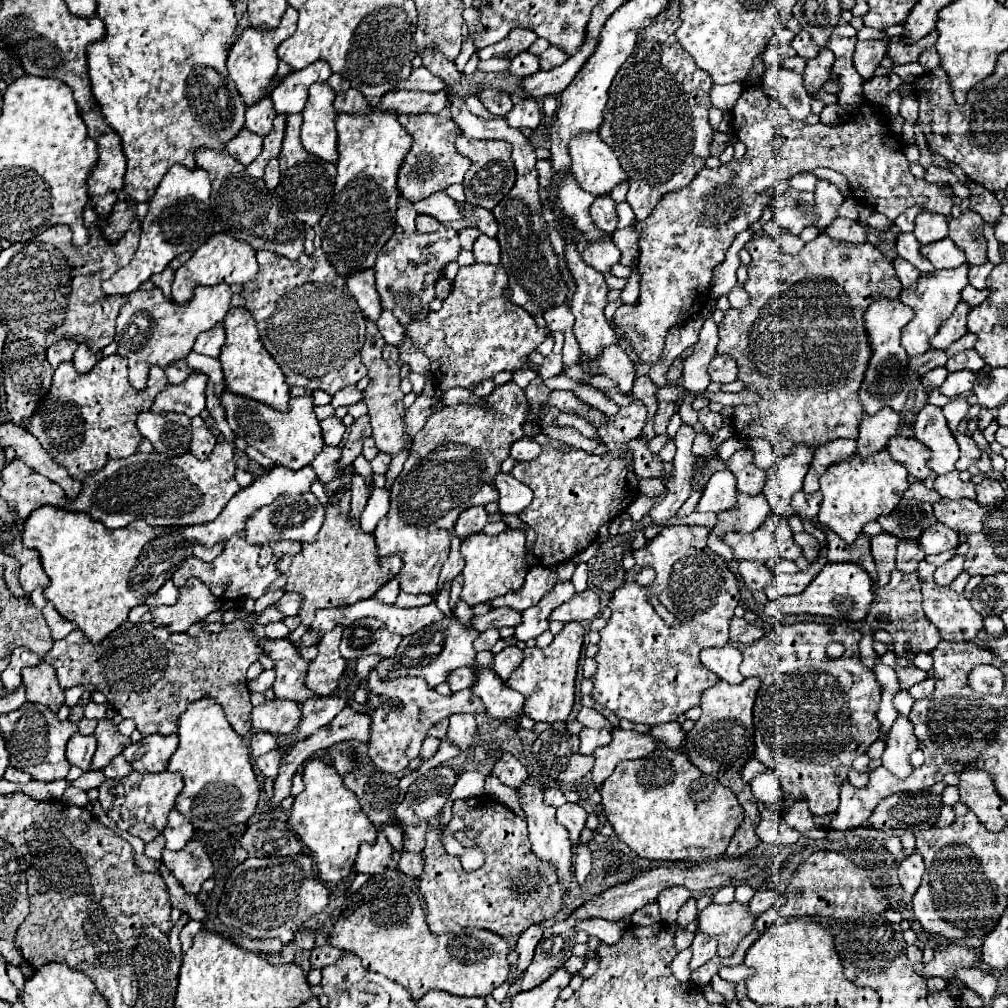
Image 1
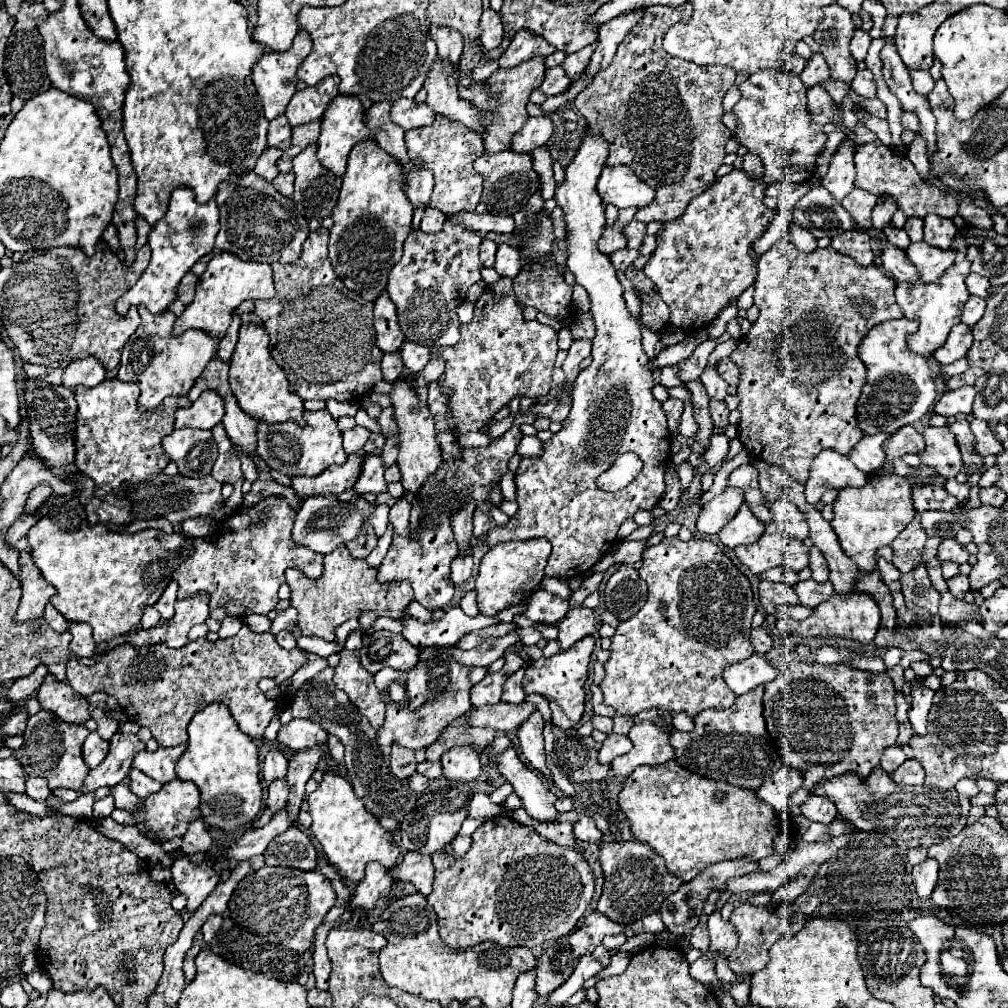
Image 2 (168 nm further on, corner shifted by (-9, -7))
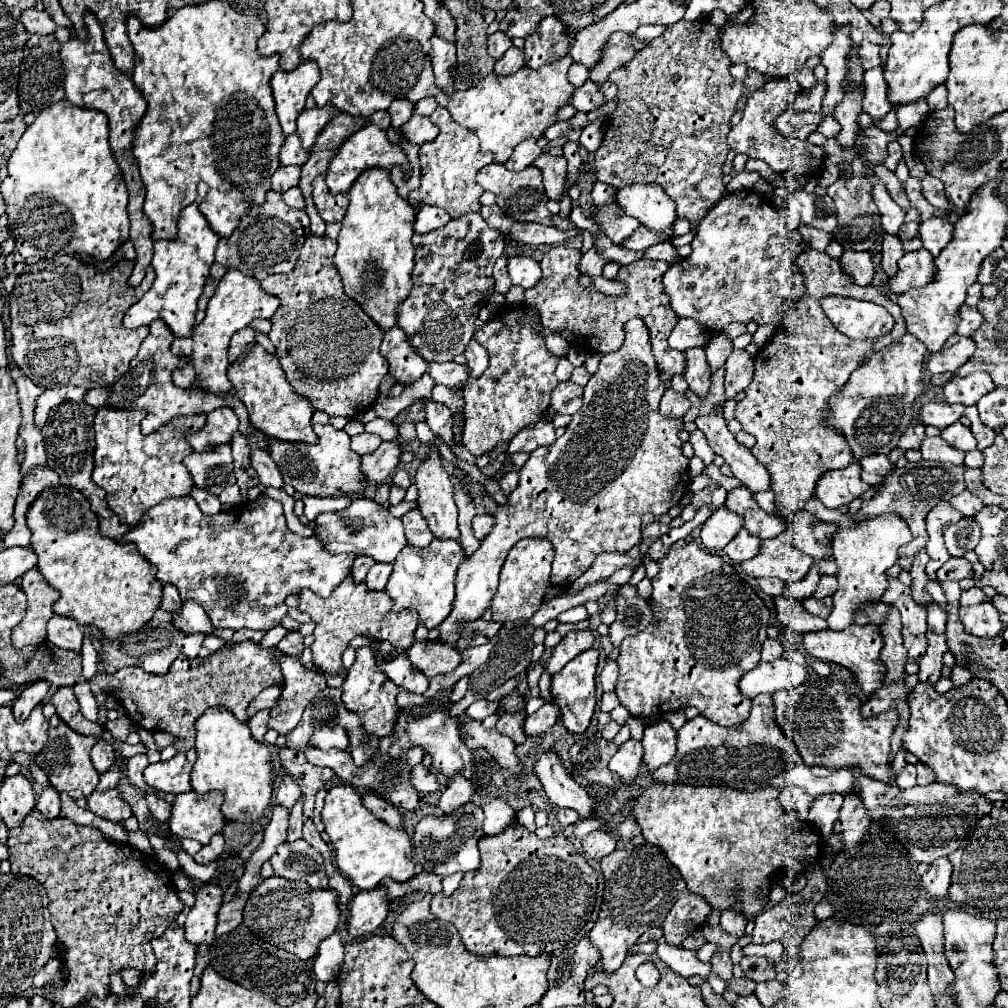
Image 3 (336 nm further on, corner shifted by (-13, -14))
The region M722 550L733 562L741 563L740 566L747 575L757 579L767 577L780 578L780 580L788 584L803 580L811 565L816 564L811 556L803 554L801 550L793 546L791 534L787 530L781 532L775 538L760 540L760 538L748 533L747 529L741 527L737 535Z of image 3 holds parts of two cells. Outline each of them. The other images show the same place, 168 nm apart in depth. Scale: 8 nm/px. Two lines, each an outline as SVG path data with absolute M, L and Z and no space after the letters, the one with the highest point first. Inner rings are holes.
M741 527L737 535L722 550L733 562L743 563L759 553L760 545L760 538L756 538Z
M785 530L775 536L761 540L759 553L741 563L741 568L753 578L780 578L785 583L803 580L814 559L793 546L791 534Z

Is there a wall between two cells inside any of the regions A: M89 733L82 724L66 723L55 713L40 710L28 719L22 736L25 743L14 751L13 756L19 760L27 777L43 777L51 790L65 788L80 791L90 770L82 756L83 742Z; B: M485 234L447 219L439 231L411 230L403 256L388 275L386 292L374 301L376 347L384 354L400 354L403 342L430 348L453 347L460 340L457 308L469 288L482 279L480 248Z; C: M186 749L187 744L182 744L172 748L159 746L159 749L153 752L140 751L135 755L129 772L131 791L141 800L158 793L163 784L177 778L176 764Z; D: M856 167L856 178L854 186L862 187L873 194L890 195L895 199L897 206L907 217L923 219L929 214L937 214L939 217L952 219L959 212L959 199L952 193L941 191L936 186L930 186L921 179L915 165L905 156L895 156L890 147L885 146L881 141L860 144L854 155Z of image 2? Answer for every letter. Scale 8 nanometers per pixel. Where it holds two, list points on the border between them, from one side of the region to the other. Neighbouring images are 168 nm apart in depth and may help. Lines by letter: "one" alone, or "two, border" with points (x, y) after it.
A: one
B: two, border (386, 292), (387, 297), (395, 307), (397, 324), (406, 340)
C: two, border (132, 768), (141, 770), (162, 784)
D: one

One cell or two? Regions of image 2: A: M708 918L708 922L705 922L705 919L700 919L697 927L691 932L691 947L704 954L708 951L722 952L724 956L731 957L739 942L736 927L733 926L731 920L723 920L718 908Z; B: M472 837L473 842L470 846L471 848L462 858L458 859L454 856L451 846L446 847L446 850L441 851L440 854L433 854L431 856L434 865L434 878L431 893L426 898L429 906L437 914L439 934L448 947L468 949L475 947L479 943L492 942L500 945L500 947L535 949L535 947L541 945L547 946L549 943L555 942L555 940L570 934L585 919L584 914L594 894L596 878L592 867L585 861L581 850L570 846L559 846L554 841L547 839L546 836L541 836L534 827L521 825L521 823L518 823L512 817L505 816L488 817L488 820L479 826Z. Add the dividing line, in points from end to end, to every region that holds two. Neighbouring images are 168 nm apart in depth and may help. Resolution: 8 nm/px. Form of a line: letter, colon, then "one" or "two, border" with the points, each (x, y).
A: two, border (707, 922), (709, 936), (709, 950)
B: one

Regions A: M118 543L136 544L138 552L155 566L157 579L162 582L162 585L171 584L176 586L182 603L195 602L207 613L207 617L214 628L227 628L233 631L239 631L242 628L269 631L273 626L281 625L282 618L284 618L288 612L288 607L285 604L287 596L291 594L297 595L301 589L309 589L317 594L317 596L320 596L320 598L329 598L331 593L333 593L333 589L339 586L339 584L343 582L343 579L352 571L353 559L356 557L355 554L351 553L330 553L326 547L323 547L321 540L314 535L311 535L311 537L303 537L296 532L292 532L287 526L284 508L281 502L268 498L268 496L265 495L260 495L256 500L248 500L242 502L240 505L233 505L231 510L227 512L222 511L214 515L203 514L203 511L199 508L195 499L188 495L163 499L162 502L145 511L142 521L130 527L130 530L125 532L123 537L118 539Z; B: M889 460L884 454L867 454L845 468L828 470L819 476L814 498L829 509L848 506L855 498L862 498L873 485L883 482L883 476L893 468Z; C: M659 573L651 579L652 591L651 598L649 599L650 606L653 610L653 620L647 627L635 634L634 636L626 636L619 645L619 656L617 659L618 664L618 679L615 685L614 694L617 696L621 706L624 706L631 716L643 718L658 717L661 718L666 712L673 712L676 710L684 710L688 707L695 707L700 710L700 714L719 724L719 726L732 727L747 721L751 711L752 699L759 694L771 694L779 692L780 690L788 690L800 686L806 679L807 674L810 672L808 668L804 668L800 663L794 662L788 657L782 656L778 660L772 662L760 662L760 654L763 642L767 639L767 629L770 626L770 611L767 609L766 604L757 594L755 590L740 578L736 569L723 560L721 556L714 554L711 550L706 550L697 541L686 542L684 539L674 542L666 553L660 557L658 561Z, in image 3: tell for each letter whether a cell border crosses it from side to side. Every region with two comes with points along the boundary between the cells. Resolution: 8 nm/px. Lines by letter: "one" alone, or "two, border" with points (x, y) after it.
A: one
B: two, border (858, 461), (857, 463), (861, 470), (860, 477), (871, 487)
C: two, border (760, 662), (747, 671), (737, 683), (738, 689), (751, 699)

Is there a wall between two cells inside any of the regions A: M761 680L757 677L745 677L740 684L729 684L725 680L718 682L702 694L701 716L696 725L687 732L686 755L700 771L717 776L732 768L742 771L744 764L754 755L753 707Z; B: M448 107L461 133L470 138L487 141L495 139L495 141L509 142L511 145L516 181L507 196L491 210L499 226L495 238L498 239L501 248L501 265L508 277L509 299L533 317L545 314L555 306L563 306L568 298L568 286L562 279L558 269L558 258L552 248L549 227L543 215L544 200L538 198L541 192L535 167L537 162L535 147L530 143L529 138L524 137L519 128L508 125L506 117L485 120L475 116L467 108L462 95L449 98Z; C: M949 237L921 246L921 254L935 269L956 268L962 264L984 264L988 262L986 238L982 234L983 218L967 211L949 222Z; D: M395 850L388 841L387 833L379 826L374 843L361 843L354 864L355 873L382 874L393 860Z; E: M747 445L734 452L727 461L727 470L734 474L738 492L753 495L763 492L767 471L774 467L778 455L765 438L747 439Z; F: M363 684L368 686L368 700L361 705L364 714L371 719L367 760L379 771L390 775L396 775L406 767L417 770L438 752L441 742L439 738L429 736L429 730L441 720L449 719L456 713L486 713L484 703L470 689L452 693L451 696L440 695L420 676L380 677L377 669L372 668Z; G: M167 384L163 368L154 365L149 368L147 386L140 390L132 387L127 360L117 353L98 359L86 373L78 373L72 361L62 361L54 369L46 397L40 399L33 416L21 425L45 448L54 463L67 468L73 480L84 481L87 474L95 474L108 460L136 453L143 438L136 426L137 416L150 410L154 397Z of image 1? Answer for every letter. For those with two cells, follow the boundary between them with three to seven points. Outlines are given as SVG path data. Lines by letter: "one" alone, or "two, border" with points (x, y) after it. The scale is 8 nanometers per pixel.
A: one
B: one
C: two, border (948, 237), (965, 254), (967, 262)
D: one
E: two, border (748, 447), (753, 451), (754, 462), (766, 471)
F: two, border (428, 734), (422, 742), (419, 753), (407, 764), (407, 767)
G: one

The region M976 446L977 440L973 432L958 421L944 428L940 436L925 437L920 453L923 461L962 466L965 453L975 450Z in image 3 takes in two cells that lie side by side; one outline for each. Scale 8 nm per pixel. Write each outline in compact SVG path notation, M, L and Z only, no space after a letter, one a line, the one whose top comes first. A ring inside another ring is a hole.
M955 422L951 426L947 426L941 431L941 437L944 442L948 442L952 448L962 450L962 453L975 450L977 446L977 440L973 436L973 432L967 426L963 426L961 422Z
M941 435L930 438L925 437L923 443L921 443L920 451L923 461L948 463L957 466L964 464L965 453L962 453L962 450L952 448L948 442L944 442Z

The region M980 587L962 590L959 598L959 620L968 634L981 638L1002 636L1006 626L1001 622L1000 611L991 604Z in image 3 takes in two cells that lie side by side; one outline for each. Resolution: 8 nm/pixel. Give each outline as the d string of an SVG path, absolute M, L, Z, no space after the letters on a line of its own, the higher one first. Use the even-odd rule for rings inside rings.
M980 587L969 588L968 590L962 590L959 598L959 606L970 607L976 606L979 603L991 601L990 597L987 597Z
M991 601L976 606L959 608L959 620L968 634L981 638L1002 636L1006 626L1001 622L1000 611L994 608Z

